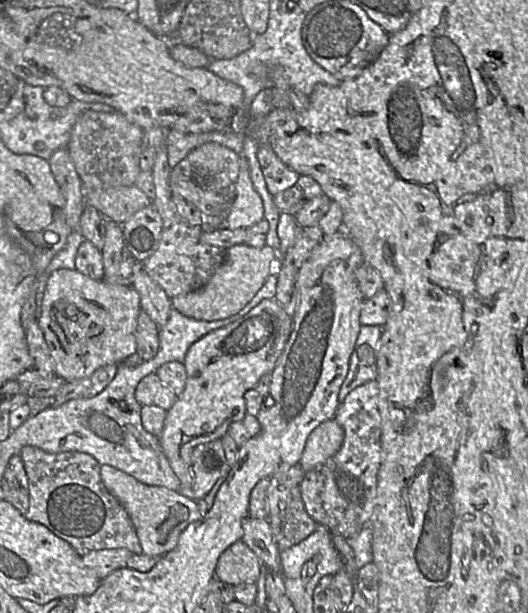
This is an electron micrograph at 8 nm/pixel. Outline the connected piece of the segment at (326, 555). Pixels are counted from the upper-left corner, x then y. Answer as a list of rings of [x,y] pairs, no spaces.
[[[318,525],[307,538],[280,553],[281,574],[285,579],[310,578],[305,587],[308,595],[321,590],[319,581],[326,575],[344,570],[341,555],[332,543],[331,533]]]

